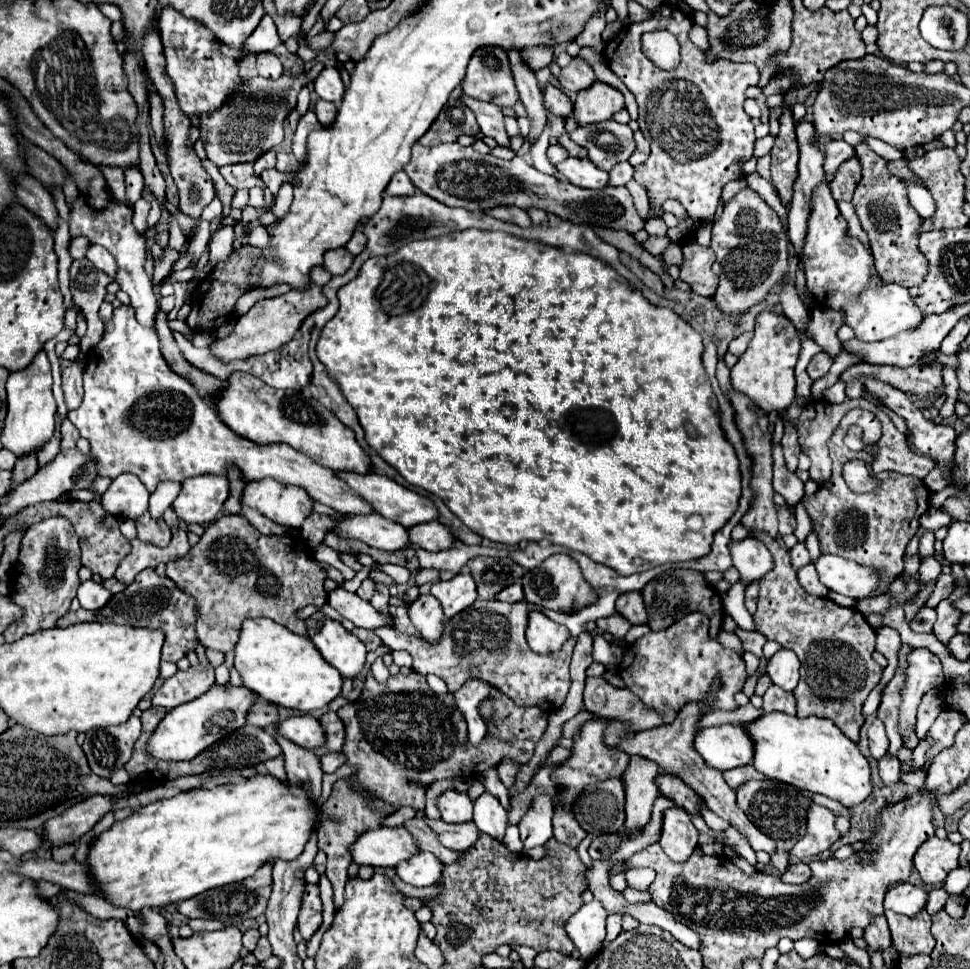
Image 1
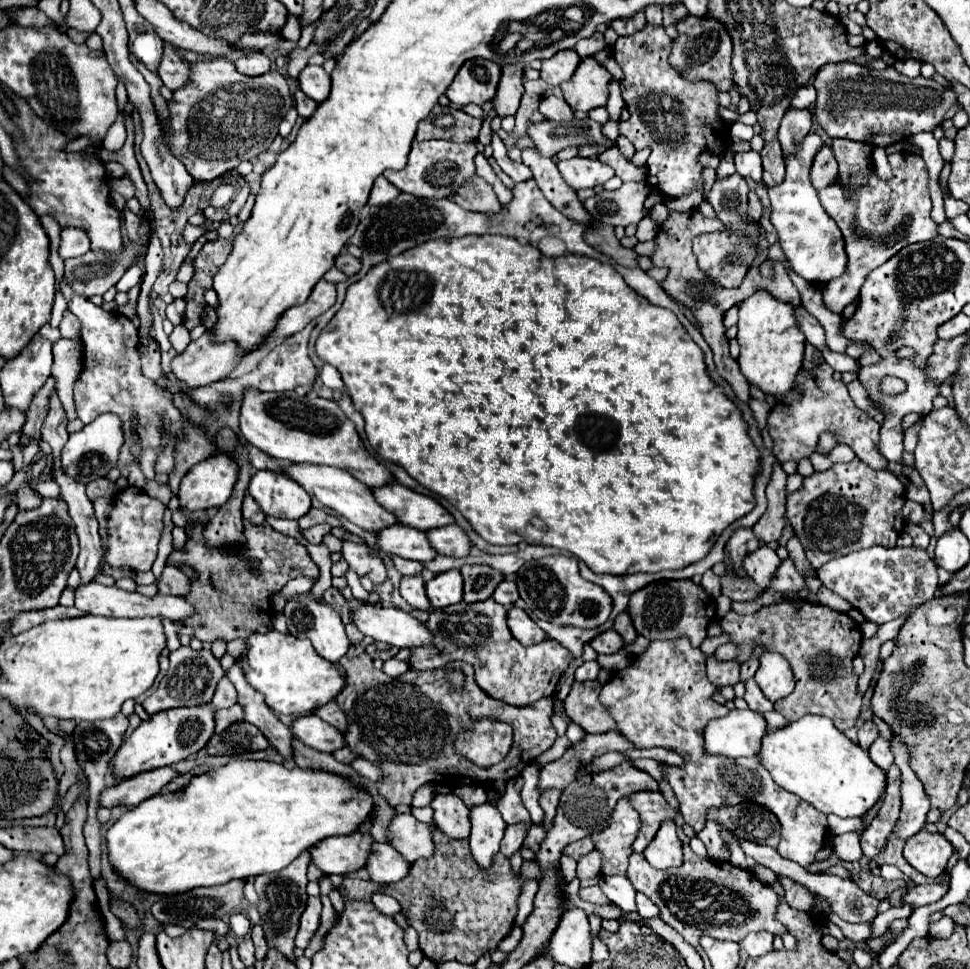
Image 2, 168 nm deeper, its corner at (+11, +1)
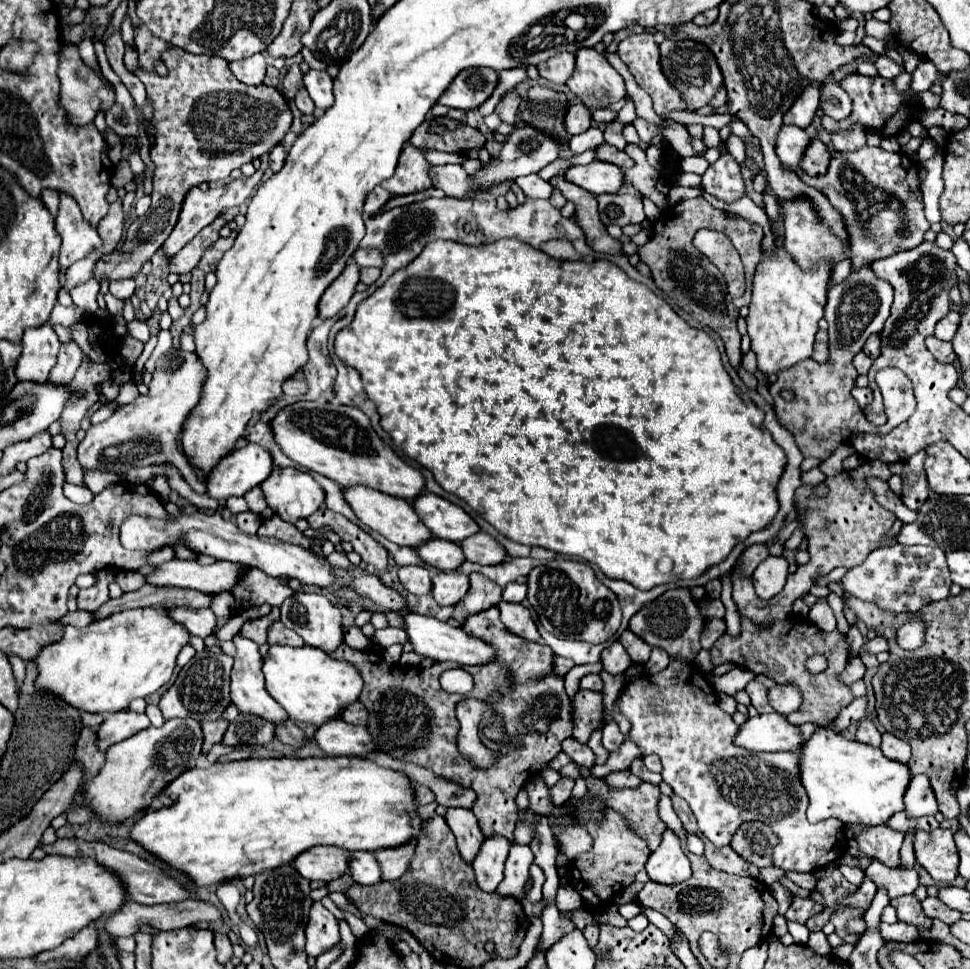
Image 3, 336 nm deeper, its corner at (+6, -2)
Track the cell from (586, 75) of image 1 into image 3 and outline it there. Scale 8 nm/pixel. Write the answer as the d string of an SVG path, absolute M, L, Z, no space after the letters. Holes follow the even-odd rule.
M558 52L558 56L552 56L550 60L536 66L540 77L546 78L554 84L564 84L574 70L574 54L570 52Z

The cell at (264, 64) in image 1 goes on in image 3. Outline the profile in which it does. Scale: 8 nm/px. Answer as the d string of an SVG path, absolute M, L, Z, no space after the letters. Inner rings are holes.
M254 54L250 58L242 58L236 62L230 62L232 74L248 84L248 86L260 86L266 76L266 58L262 54Z

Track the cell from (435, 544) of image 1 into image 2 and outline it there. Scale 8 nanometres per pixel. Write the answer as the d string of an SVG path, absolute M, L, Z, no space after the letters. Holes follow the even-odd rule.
M447 525L447 527L437 527L425 531L431 547L439 555L449 555L449 557L465 557L471 551L471 543L463 529L459 525Z

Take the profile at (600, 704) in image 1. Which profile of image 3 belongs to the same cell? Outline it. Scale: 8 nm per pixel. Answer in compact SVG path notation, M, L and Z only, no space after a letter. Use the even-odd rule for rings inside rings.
M578 690L574 696L574 730L572 738L586 744L590 734L600 726L602 716L602 694L592 690Z

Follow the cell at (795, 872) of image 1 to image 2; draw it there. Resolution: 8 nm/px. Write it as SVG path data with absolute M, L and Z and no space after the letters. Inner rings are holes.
M779 877L779 883L785 891L785 901L793 907L793 909L799 909L799 911L811 911L813 909L813 897L811 893L799 885L797 881L791 881L789 877Z

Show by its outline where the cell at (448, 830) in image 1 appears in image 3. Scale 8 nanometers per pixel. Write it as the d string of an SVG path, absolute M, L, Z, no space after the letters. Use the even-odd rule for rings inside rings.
M416 840L404 844L402 848L386 848L374 852L374 858L378 860L382 870L382 880L398 880L406 872L410 860L414 858L414 848L416 848Z

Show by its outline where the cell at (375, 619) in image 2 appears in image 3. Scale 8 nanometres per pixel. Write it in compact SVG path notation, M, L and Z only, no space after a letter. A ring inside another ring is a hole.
M412 612L404 616L404 622L406 622L406 634L408 634L408 638L414 646L414 652L430 656L438 662L452 660L452 662L458 662L462 666L482 666L482 664L494 662L494 658L496 658L496 650L490 644L478 640L476 636L466 634L462 628L456 628L448 622L440 622L436 618L422 616L422 614L412 614Z

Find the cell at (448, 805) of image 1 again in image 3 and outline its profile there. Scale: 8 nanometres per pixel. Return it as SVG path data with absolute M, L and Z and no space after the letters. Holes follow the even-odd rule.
M448 808L446 824L450 826L450 830L456 836L462 858L468 864L472 864L472 860L476 858L476 854L484 842L484 834L482 834L480 826L476 824L476 816L472 814L472 810L466 810L466 808Z

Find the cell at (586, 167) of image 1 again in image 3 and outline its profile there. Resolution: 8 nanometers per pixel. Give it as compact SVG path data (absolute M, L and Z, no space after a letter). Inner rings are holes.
M594 160L586 166L568 168L566 178L574 180L574 184L578 184L580 188L584 188L596 196L604 194L604 192L614 194L624 184L624 170L618 168L616 164Z

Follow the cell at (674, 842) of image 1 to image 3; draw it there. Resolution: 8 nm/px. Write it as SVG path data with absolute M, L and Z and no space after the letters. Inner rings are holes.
M664 832L662 844L646 862L646 870L650 880L658 884L680 884L692 876L690 860L682 852L682 844L674 832Z

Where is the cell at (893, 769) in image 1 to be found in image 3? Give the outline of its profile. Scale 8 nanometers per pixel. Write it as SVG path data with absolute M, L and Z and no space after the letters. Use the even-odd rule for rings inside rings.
M882 734L882 744L880 744L882 752L898 762L908 762L910 760L910 744L906 744L904 740L892 736L892 734Z

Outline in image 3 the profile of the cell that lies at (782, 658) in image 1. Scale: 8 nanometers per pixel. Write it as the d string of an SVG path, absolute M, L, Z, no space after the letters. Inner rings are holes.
M778 684L778 686L770 688L770 692L768 692L768 702L770 702L770 706L772 706L778 714L788 716L790 712L794 712L794 710L800 708L802 696L800 696L798 688L794 688L794 686L790 686L790 684Z

